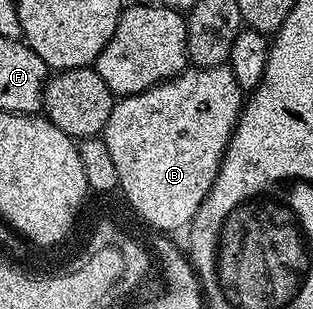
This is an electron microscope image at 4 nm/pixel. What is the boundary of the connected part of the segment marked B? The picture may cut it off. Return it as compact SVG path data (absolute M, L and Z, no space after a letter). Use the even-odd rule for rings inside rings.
M189 66L174 78L164 80L150 90L142 90L133 96L121 96L113 103L110 122L106 122L102 138L118 170L119 191L124 192L129 206L149 224L149 229L172 234L175 228L187 229L191 225L206 194L210 194L214 186L220 163L224 161L224 152L245 103L245 89L241 88L238 78L234 78L228 66Z

